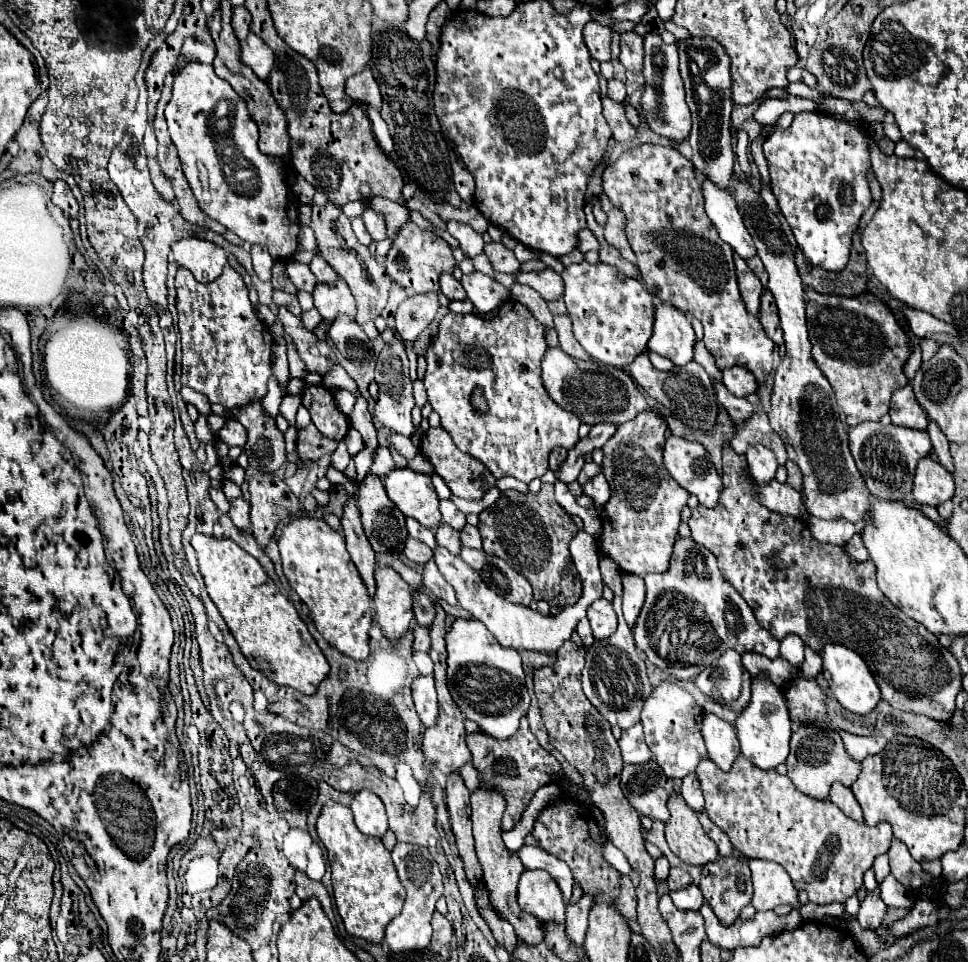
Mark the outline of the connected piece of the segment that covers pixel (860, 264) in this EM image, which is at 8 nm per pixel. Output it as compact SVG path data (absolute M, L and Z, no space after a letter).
M857 236L853 240L849 266L841 272L827 272L823 268L815 268L811 262L805 260L801 248L795 250L795 258L804 287L815 288L823 294L841 294L841 296L855 296L867 290L865 284L867 260Z

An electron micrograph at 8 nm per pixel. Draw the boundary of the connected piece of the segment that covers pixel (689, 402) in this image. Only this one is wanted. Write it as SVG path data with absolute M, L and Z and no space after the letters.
M643 352L629 366L625 366L625 370L633 376L633 380L637 382L639 388L643 388L659 404L667 406L673 412L673 416L679 418L681 422L685 422L689 428L693 428L693 430L697 430L697 428L711 430L713 428L715 418L717 418L715 390L713 390L713 382L709 378L709 374L697 362L689 362L685 366L675 366L669 372L661 372L651 364L649 352Z

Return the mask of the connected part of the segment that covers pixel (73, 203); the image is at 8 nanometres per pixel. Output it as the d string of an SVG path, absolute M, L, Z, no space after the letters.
M55 180L53 182L53 202L69 216L69 218L77 218L79 214L79 204L69 188L69 184L65 180Z

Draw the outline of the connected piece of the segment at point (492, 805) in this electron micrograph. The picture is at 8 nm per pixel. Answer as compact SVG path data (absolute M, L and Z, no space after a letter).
M481 786L477 792L471 794L471 810L473 810L471 822L473 822L473 836L475 836L475 852L479 856L479 862L483 864L483 874L485 874L491 906L495 908L497 916L501 916L515 928L517 938L521 942L525 942L527 946L537 946L539 942L543 942L541 922L535 920L531 914L523 912L517 904L517 884L525 868L521 860L515 856L515 852L507 850L501 840L501 816L505 810L505 800L499 792Z

